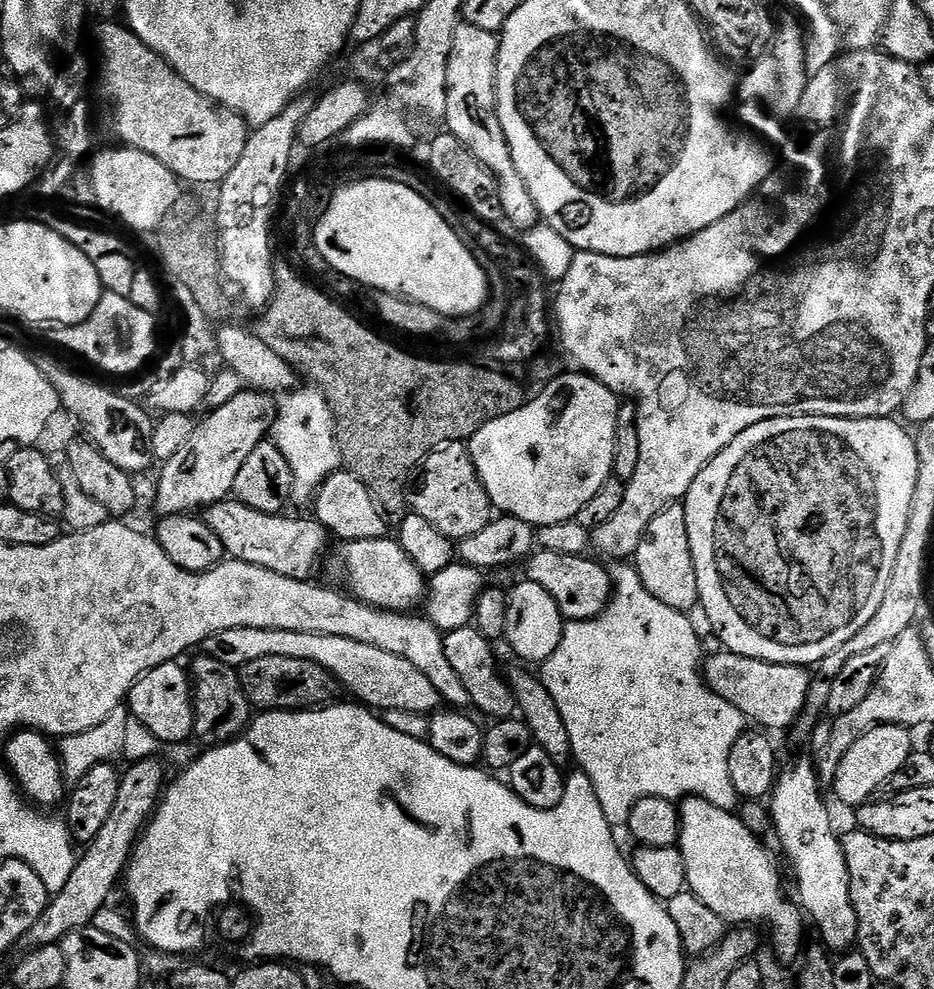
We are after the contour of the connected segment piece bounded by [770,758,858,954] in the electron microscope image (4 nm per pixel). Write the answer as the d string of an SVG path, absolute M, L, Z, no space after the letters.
M804 758L779 773L770 797L770 815L774 836L780 839L796 871L799 903L812 904L812 916L820 920L823 947L829 953L843 954L858 941L858 914L854 914L854 902L850 898L850 878L840 845L841 837L832 833L832 816L820 797L820 791L822 785L816 775L816 765L811 759Z

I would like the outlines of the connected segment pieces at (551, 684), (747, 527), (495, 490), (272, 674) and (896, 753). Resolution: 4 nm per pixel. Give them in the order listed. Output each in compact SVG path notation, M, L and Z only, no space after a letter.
M617 563L611 569L610 575L613 590L608 607L602 610L602 614L589 620L567 621L564 625L562 642L558 642L558 650L554 650L554 654L550 654L550 658L542 665L542 679L546 690L550 690L550 698L554 698L554 706L558 706L558 710L562 714L562 722L566 722L566 732L570 734L572 760L575 763L580 763L577 764L579 771L585 772L590 778L590 782L598 794L598 806L602 806L602 814L606 818L606 822L613 826L627 825L630 810L634 810L634 802L651 796L666 798L673 802L697 796L719 808L735 809L738 797L730 782L730 750L734 750L734 742L738 742L738 738L746 731L744 715L734 706L730 706L730 702L726 702L726 698L718 698L718 694L714 694L708 689L708 681L705 680L702 671L700 636L696 633L695 626L688 621L689 617L685 613L658 602L658 598L654 598L654 594L650 594L650 590L646 590L642 578L636 573L635 567L631 563Z
M783 416L758 422L742 430L742 434L718 453L698 478L694 478L682 503L690 554L698 574L699 607L704 608L705 618L712 623L717 638L727 651L771 664L816 666L826 654L838 650L842 642L850 642L850 638L874 618L878 606L882 606L882 598L886 598L886 586L890 586L890 574L894 574L894 562L898 562L898 546L902 546L902 534L906 534L914 490L918 486L918 454L913 433L903 423L896 422L892 418L849 420L846 416Z
M579 370L571 371L566 373L565 376L557 375L555 378L547 381L541 387L544 389L533 400L531 397L520 408L515 408L514 411L507 412L504 416L499 416L490 422L486 422L486 426L482 426L474 433L471 440L467 441L468 452L472 456L476 473L486 490L486 494L492 499L493 509L505 516L518 518L522 522L535 526L537 529L561 524L567 520L575 521L578 510L582 510L582 506L586 506L586 502L590 502L590 498L594 498L594 494L598 494L598 490L602 490L602 482L613 479L612 467L614 466L616 414L618 411L617 393L610 391L607 386L595 380L593 376L589 376Z
M254 658L254 662L242 666L238 671L246 698L260 710L316 710L327 705L333 699L332 691L338 688L336 680L325 668L314 662L303 661L302 658Z
M880 724L874 730L862 734L854 746L846 753L846 758L838 765L838 774L830 785L831 791L836 791L836 796L844 804L849 804L852 810L867 804L877 795L880 787L887 785L898 774L898 770L906 763L906 758L914 750L912 744L913 733L903 724Z

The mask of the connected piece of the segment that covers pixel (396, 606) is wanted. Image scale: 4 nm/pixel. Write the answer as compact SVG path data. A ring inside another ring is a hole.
M399 539L349 540L340 552L340 564L348 579L347 591L363 604L372 608L383 608L385 612L411 613L425 603L428 594L426 573L416 564L406 550L402 550Z

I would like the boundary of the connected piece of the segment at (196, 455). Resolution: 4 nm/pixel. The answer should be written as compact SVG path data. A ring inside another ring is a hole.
M241 390L226 406L211 409L204 421L192 429L186 446L178 449L174 458L163 461L160 481L156 484L157 517L196 514L232 496L234 478L242 470L242 462L254 454L256 447L270 432L269 417L264 417L261 397L252 390Z

